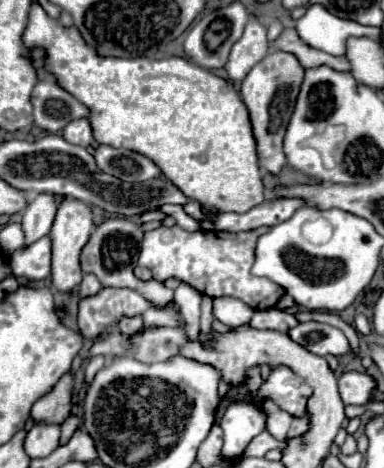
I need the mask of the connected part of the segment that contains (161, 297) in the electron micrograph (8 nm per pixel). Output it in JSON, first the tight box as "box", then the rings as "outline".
{"box":[81,217,175,309],"outline":[[[111,217],[97,225],[87,241],[87,245],[81,251],[81,269],[83,273],[93,273],[103,287],[129,287],[137,293],[141,293],[153,307],[157,309],[167,309],[175,299],[173,299],[173,289],[167,289],[163,283],[151,279],[151,281],[141,281],[135,277],[135,267],[137,267],[137,249],[141,247],[143,235],[149,229],[159,227],[157,221],[151,223],[133,223],[133,221],[123,221],[119,217]]]}

